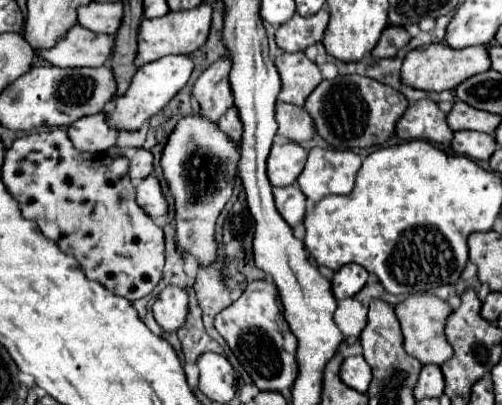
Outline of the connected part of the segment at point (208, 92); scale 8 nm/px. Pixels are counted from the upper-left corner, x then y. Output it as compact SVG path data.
M224 56L216 60L210 68L206 68L206 72L194 84L192 94L198 102L198 108L210 120L218 120L234 104L228 78L230 70L232 70L232 60Z

